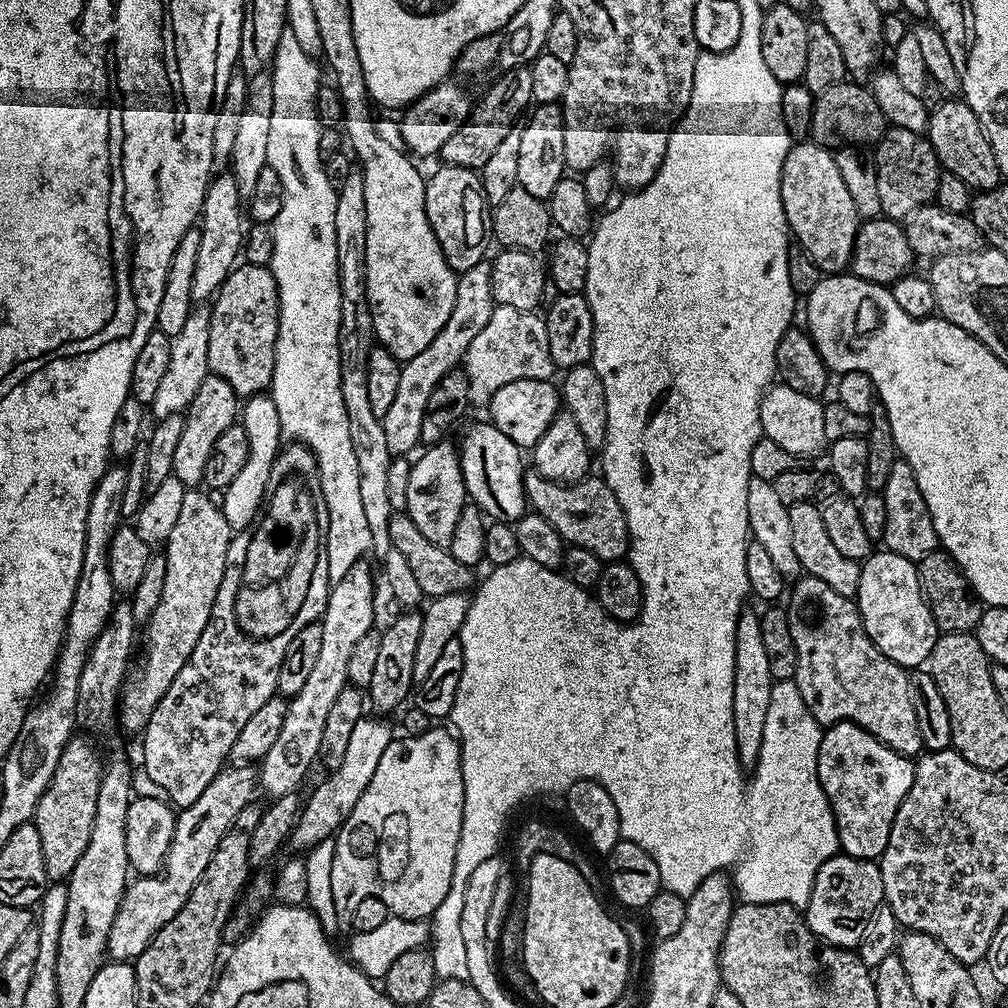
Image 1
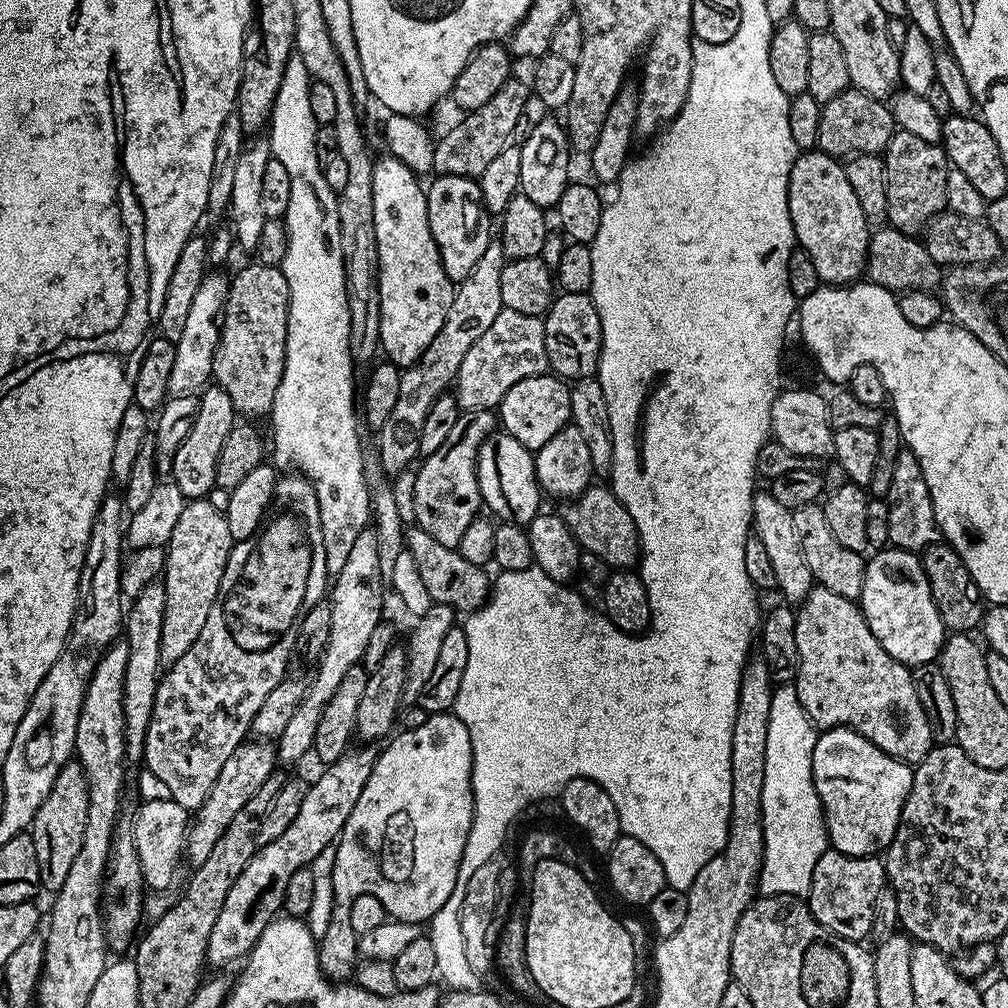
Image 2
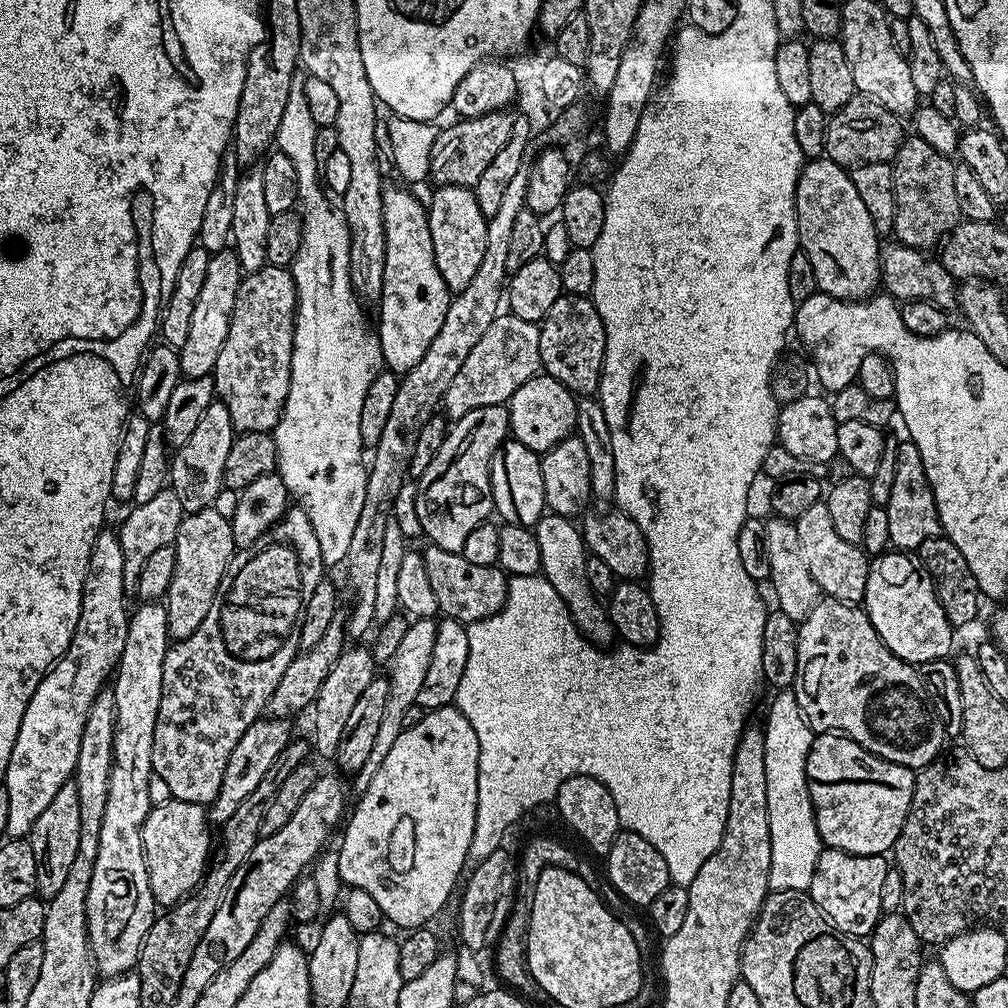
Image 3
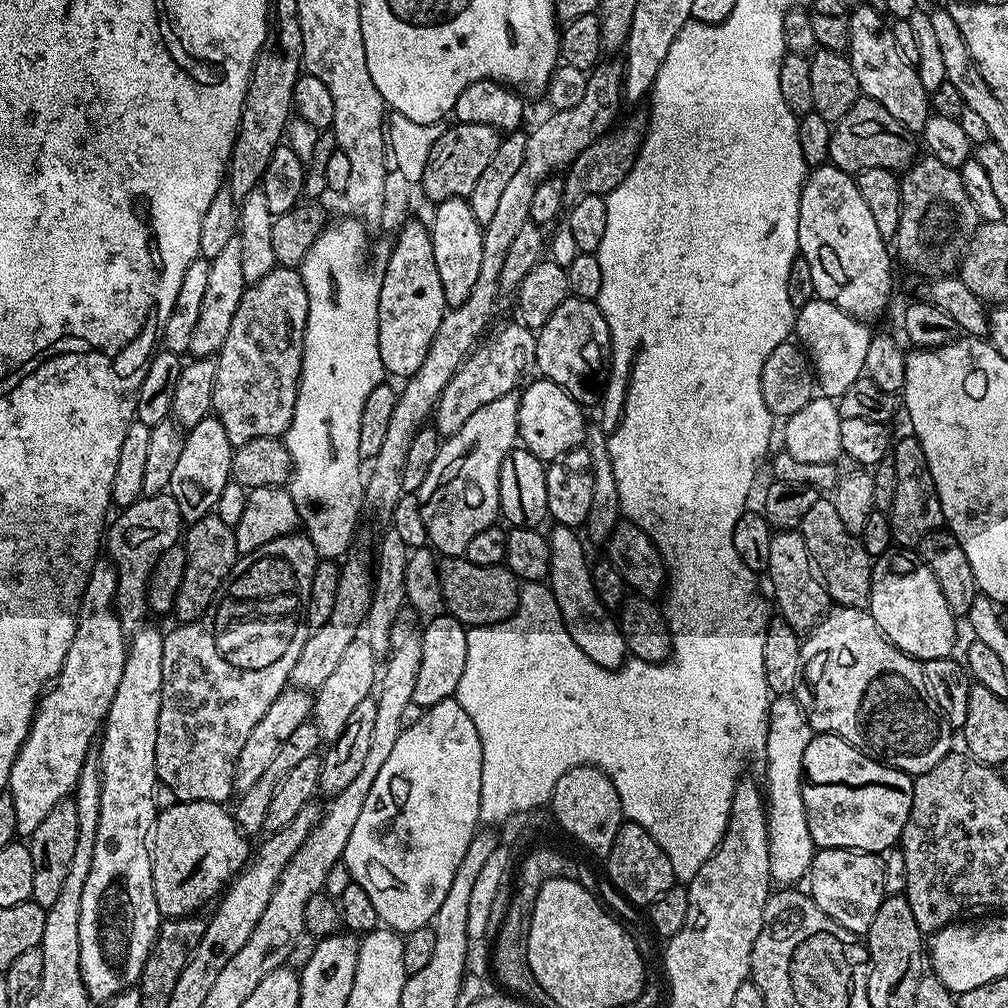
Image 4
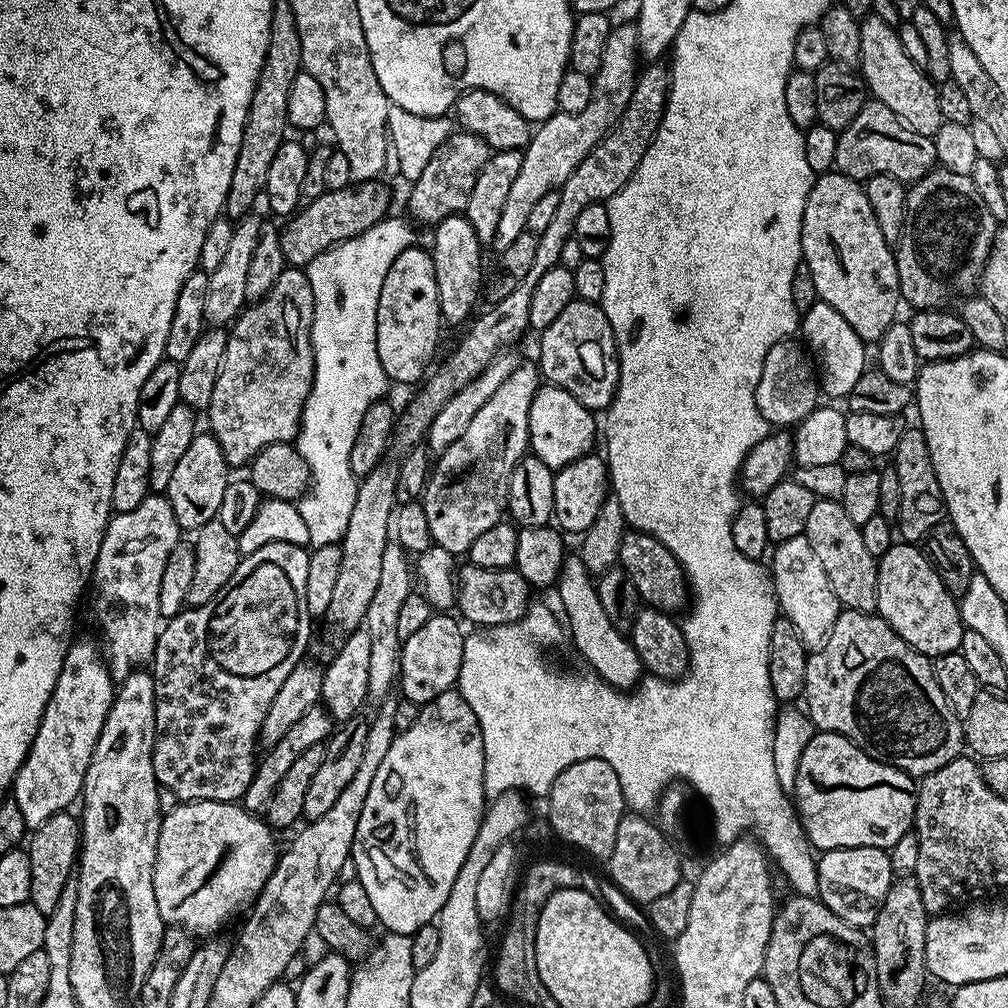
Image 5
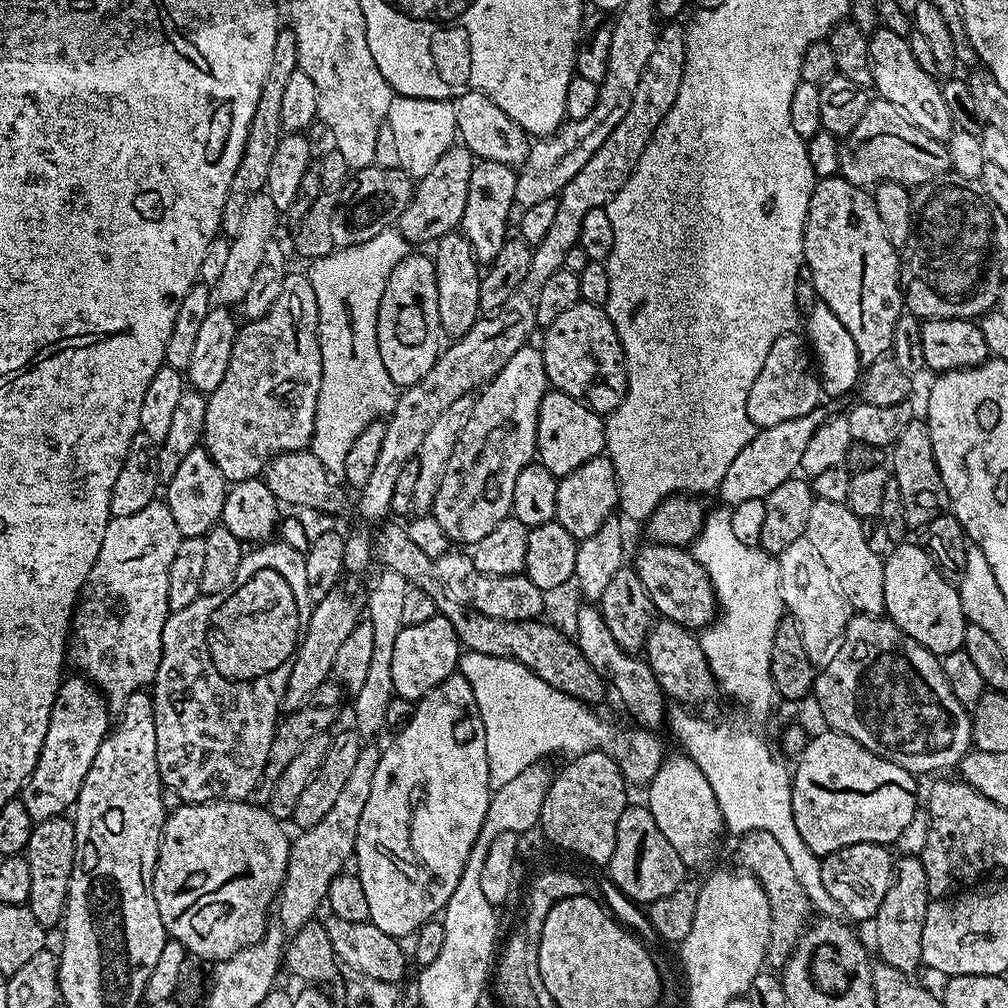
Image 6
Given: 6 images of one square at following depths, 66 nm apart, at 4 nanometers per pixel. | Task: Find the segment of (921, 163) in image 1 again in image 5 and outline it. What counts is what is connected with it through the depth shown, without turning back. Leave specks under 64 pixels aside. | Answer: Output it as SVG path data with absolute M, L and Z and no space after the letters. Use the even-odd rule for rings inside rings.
M937 166L923 178L915 181L907 189L907 193L904 206L904 230L900 235L899 243L894 248L901 301L905 305L909 304L909 309L912 310L944 308L951 305L948 303L955 298L956 292L975 293L992 248L992 241L996 236L998 222L994 214L990 214L986 202L982 202L971 175L963 176Z

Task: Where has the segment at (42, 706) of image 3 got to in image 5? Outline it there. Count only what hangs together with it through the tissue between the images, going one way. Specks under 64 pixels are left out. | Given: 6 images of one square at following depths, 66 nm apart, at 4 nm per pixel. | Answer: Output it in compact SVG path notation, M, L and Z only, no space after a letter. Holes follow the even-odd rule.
M79 640L68 646L58 682L50 694L50 702L46 702L38 734L28 757L16 771L16 782L10 789L30 830L40 828L46 818L71 809L71 804L81 799L94 746L98 746L102 726L115 700L114 678L102 655L101 645L97 641L95 644L92 640Z

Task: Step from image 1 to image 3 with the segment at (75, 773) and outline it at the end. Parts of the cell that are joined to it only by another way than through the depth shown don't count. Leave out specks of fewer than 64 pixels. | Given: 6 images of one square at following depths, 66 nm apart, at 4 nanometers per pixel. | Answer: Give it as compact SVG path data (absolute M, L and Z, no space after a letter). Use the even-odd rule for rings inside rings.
M74 782L66 783L58 794L54 794L54 799L50 801L50 806L42 810L38 822L34 822L30 833L30 843L34 850L34 866L36 867L36 891L45 901L52 900L58 890L66 883L66 877L70 875L70 866L74 863L74 854L78 854L78 834L82 834L82 813L80 802L78 802L78 786Z

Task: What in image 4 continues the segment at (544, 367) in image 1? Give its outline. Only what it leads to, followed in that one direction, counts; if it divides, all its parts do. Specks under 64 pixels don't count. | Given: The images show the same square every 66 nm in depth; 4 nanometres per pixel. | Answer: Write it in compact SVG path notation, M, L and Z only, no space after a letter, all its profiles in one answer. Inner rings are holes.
M519 322L511 323L498 329L496 333L493 331L483 343L473 348L472 353L464 359L462 367L454 374L454 378L450 378L446 390L442 390L434 413L434 427L441 437L458 434L458 430L462 430L466 423L466 418L482 410L486 402L494 402L494 398L515 393L521 387L520 379L523 378L524 371L535 365L536 332Z

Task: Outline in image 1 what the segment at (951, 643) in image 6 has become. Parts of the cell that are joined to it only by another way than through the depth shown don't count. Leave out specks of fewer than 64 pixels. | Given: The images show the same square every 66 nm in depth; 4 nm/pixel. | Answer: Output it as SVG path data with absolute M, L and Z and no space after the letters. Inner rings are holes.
M887 550L873 551L860 565L860 581L854 599L860 610L860 620L864 624L866 634L883 656L905 670L916 670L929 663L936 645L938 629L928 601L924 598L924 591L920 588L920 574L913 561Z

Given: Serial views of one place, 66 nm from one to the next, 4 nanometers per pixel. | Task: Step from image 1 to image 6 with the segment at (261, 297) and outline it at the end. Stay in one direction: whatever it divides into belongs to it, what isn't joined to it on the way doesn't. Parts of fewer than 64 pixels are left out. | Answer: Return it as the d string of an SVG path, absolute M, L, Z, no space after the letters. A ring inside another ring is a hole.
M289 271L282 282L282 294L278 294L268 313L239 325L234 350L230 354L230 366L226 366L226 378L222 378L218 390L208 396L202 444L218 470L222 470L225 481L257 479L265 464L278 454L305 451L312 443L321 386L318 298L314 298L314 286L305 273L303 276L300 272Z

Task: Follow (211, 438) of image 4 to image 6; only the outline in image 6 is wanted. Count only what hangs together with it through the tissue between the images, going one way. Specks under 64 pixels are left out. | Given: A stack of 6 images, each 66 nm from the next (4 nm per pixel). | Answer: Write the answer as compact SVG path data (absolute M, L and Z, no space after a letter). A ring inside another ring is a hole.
M201 446L190 450L186 459L174 470L174 478L166 482L168 497L166 503L170 514L174 514L174 526L178 526L181 537L203 538L211 528L221 523L220 515L224 509L224 499L229 485L226 483L222 470L210 458L207 448Z

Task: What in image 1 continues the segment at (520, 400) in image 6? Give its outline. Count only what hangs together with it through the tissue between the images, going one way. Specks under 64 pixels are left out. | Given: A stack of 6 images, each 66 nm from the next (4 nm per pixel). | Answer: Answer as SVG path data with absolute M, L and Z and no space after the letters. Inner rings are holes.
M448 443L425 447L424 453L421 451L412 460L410 482L406 485L406 511L409 518L414 526L418 526L418 530L422 530L425 538L430 538L430 542L443 548L447 548L450 538L454 538L454 526L458 526L458 518L466 503L460 454L455 443Z

